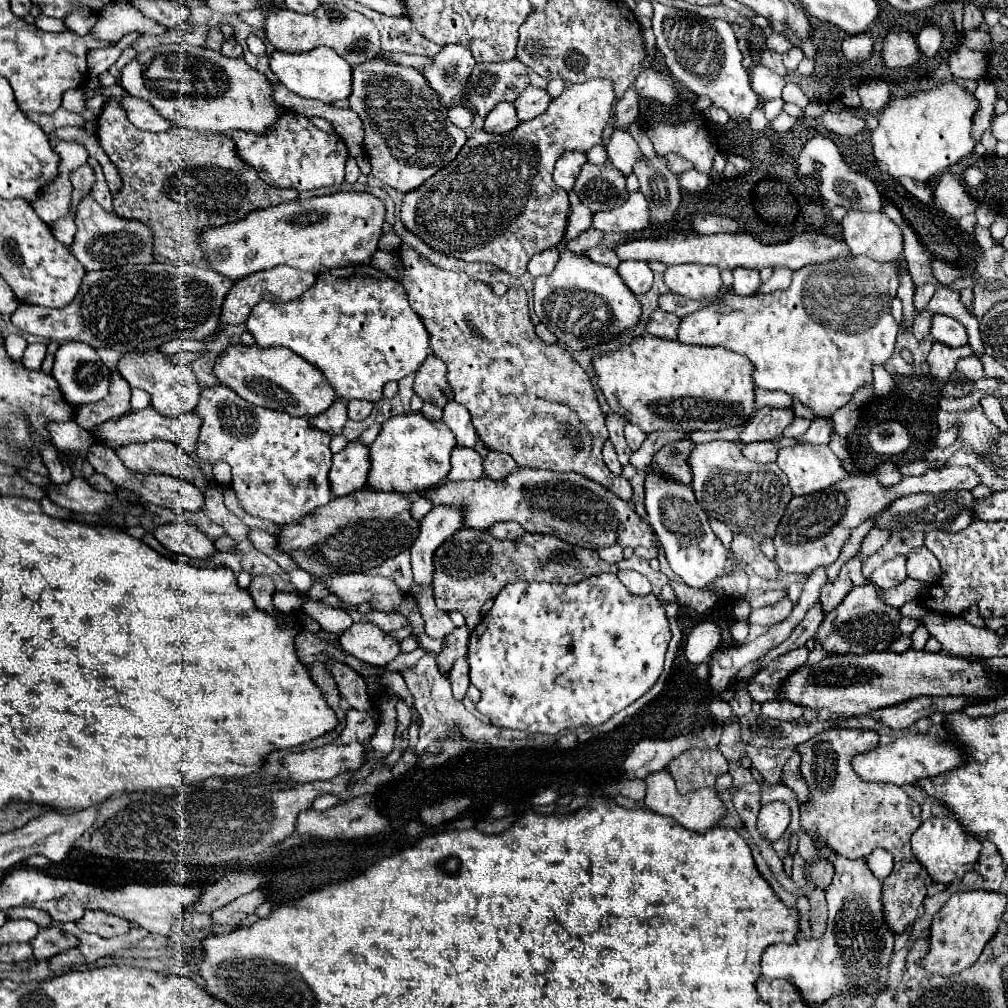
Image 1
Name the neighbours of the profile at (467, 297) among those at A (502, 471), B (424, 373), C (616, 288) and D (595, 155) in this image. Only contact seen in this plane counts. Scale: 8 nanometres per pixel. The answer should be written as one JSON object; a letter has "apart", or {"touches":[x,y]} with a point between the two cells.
{"A":{"touches":[508,454]},"B":{"touches":[445,373]},"C":{"touches":[564,345]},"D":"apart"}

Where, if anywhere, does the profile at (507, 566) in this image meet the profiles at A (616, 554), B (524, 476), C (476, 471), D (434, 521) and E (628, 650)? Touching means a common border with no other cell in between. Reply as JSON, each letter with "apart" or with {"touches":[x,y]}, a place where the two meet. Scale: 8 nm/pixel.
{"A":{"touches":[601,557]},"B":{"touches":[562,540]},"C":"apart","D":{"touches":[437,548]},"E":{"touches":[539,581]}}

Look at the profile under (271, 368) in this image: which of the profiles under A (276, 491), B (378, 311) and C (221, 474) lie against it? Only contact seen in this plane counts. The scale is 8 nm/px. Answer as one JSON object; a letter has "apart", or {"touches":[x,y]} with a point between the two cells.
{"A":{"touches":[261,406]},"B":{"touches":[306,360]},"C":"apart"}

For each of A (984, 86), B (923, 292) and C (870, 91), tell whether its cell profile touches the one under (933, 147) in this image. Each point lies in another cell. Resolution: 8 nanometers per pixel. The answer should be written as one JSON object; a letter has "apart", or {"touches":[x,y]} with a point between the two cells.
{"A":{"touches":[975,115]},"B":"apart","C":{"touches":[882,107]}}

